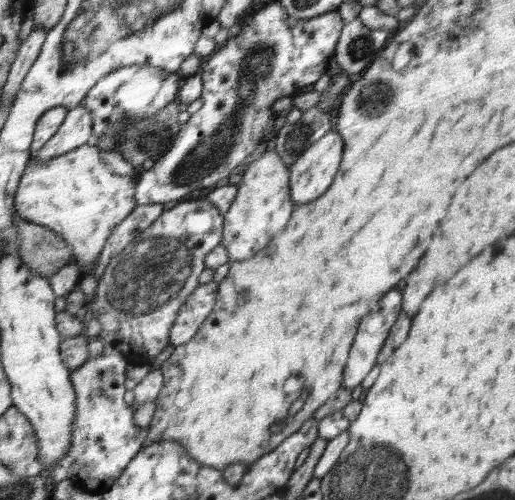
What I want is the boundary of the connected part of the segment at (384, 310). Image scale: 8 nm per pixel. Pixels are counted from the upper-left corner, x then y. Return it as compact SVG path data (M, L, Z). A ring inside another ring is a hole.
M395 289L377 304L377 308L373 308L373 312L369 312L369 316L365 316L365 324L361 324L361 332L357 332L357 344L353 344L353 352L349 354L348 366L344 370L345 389L353 390L361 385L376 365L379 351L401 312L402 292Z

